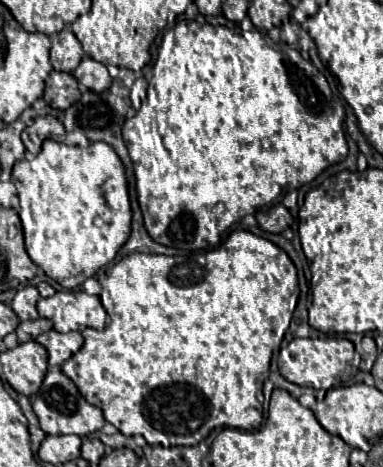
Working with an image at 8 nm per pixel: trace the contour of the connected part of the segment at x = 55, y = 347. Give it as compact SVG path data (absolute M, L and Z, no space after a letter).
M46 331L38 335L36 339L40 345L48 351L48 365L60 367L68 357L72 357L82 347L82 333L70 331L70 333L58 333L58 331Z

